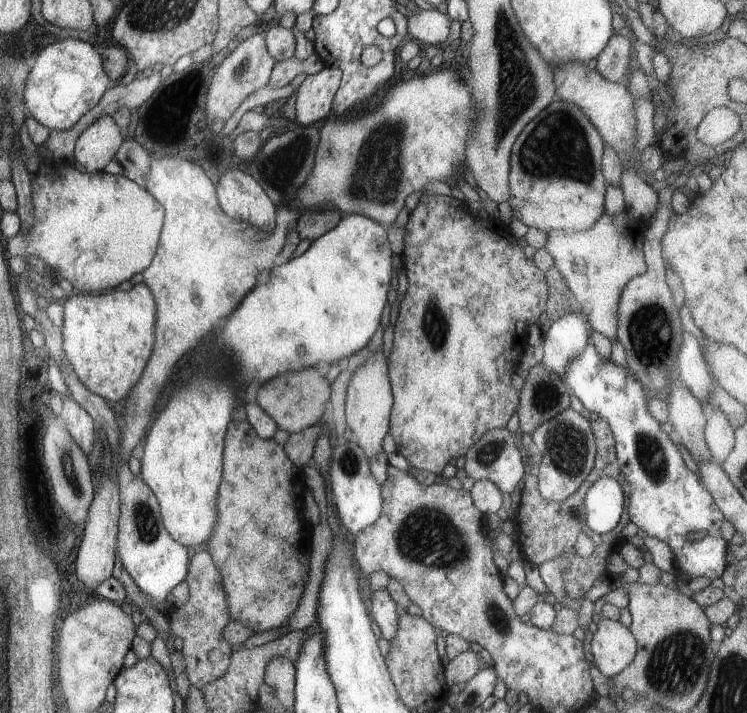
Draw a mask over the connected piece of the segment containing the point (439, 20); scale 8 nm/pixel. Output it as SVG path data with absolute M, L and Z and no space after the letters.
M437 9L422 10L416 16L410 14L406 19L406 32L421 44L443 46L449 29L450 20Z

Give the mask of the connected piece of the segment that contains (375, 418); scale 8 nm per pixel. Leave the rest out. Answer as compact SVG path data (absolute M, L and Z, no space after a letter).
M380 348L376 354L371 354L364 364L352 371L344 403L346 425L352 430L354 441L369 460L374 454L382 451L381 441L388 432L391 407L392 392L388 377L388 361L383 359Z

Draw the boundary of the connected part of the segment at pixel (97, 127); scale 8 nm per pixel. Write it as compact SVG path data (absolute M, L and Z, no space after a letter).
M99 116L75 140L73 154L85 171L103 171L121 146L121 130L109 116Z

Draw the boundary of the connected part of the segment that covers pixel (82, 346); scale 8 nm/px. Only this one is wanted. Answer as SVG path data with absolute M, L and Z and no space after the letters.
M143 282L129 291L71 292L63 300L61 348L77 382L103 400L121 404L139 380L154 343L155 303Z

